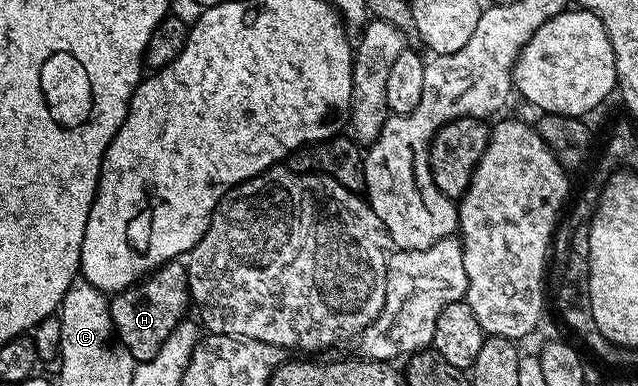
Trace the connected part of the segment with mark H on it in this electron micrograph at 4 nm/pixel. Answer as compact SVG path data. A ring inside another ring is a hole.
M186 261L167 262L159 269L152 270L150 274L146 275L145 281L140 280L134 286L130 286L129 289L114 295L110 299L109 305L111 308L111 323L115 327L117 337L124 348L131 353L136 363L150 360L151 357L157 355L158 350L165 343L169 334L177 328L179 322L188 317L187 306L189 310L192 301Z

